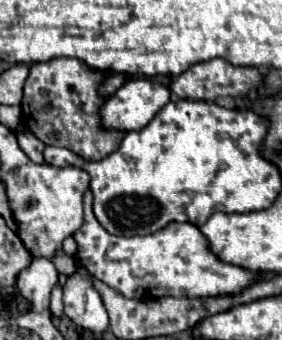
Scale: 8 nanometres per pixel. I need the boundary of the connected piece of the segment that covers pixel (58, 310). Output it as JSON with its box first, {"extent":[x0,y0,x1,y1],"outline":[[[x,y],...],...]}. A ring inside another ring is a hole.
{"extent":[51,285,63,319],"outline":[[[57,285],[57,287],[53,289],[53,293],[51,293],[51,313],[53,313],[53,317],[57,317],[57,319],[63,317],[63,291],[61,291],[59,285]]]}

